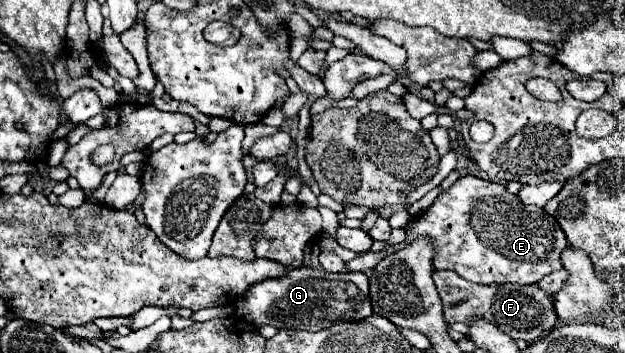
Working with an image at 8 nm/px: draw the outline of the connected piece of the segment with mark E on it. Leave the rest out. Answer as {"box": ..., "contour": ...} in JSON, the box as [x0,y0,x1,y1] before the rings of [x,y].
{"box":[346,176,568,284],"contour":[[[464,176],[458,178],[448,192],[442,192],[432,206],[428,206],[416,224],[408,230],[406,242],[392,246],[388,252],[366,252],[350,262],[346,262],[346,270],[372,270],[384,256],[396,252],[398,248],[404,248],[410,240],[416,240],[420,236],[430,236],[434,240],[436,256],[434,256],[434,268],[436,270],[454,270],[462,278],[474,282],[474,284],[502,284],[502,282],[518,282],[518,284],[536,284],[542,280],[542,276],[548,276],[550,272],[556,272],[562,268],[562,252],[568,246],[568,240],[560,228],[560,224],[540,206],[526,206],[518,200],[518,196],[510,194],[504,184],[480,180],[476,176]]]}

